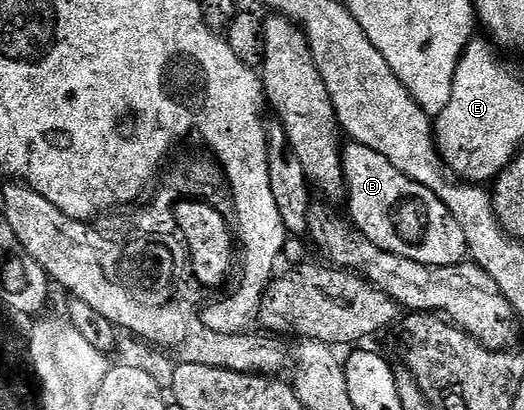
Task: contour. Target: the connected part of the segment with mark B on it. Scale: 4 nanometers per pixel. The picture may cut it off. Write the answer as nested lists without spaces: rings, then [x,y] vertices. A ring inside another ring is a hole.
[[[355,143],[343,146],[340,166],[344,172],[346,206],[352,214],[350,220],[363,233],[364,238],[382,251],[398,255],[402,259],[414,259],[414,263],[429,265],[430,268],[446,268],[457,265],[468,257],[466,235],[458,227],[458,219],[450,215],[446,203],[426,187],[414,183],[402,171],[398,171],[378,151]],[[406,207],[418,209],[420,233],[416,239],[406,239],[398,229],[398,215]]]

